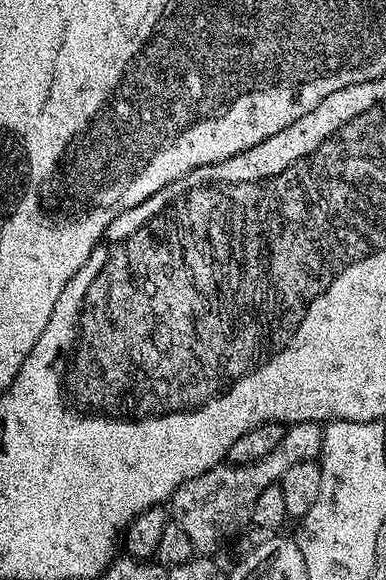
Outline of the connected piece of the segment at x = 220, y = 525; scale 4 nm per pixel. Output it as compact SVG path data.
M304 421L298 425L288 426L279 439L279 444L263 459L250 465L231 465L222 463L214 469L208 469L203 475L185 482L174 491L171 498L172 524L183 527L187 539L191 539L194 550L209 555L216 545L225 540L236 538L251 521L251 514L255 507L255 499L267 487L280 482L283 471L295 467L300 461L317 461L321 456L323 443L323 429L316 421Z

